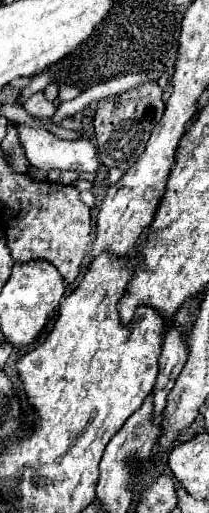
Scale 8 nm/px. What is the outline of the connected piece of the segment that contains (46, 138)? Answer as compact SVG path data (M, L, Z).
M17 123L19 141L29 163L37 169L69 169L77 173L97 173L101 167L97 149L89 139L65 141L49 133L45 127L29 127Z

